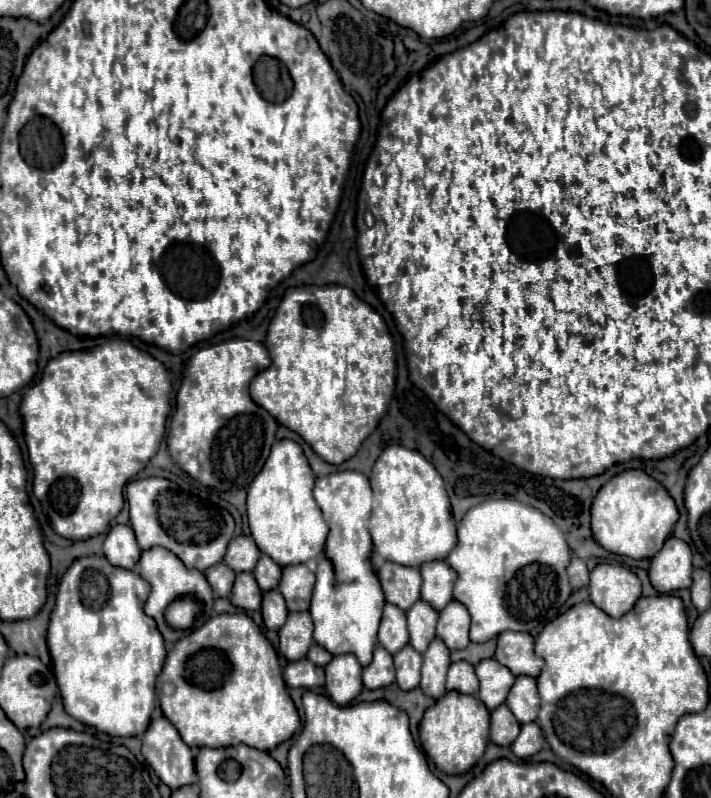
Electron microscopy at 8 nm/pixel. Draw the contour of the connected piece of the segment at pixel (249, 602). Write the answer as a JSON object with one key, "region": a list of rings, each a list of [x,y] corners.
{"region":[[[241,572],[235,578],[235,586],[231,592],[231,604],[243,610],[259,610],[261,608],[261,590],[251,572]]]}

